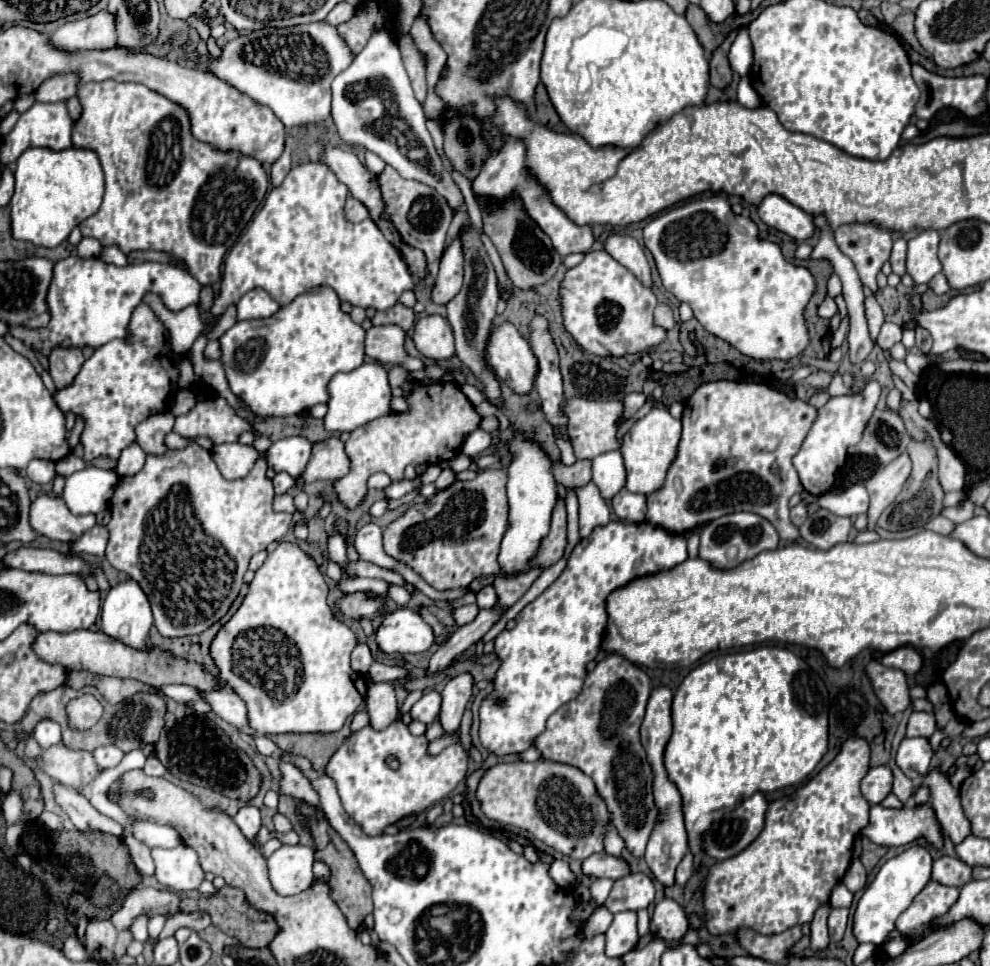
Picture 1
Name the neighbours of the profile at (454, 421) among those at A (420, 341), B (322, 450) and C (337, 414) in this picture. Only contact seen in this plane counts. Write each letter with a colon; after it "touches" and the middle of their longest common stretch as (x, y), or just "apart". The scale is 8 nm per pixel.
A: apart
B: touches (350, 461)
C: touches (371, 420)

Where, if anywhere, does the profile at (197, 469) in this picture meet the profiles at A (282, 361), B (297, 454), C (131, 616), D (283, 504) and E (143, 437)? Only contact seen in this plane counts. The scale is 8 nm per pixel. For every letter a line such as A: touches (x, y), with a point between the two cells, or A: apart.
A: apart
B: touches (265, 461)
C: touches (145, 594)
D: touches (276, 510)
E: touches (158, 454)

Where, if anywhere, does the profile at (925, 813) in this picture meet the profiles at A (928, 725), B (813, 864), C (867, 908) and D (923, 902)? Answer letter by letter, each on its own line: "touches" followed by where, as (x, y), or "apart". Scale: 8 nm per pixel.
A: apart
B: touches (868, 820)
C: touches (927, 846)
D: apart

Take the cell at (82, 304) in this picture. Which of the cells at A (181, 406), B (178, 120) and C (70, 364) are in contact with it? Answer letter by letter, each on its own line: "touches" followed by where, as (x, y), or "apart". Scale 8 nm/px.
A: apart
B: touches (192, 276)
C: touches (63, 344)

